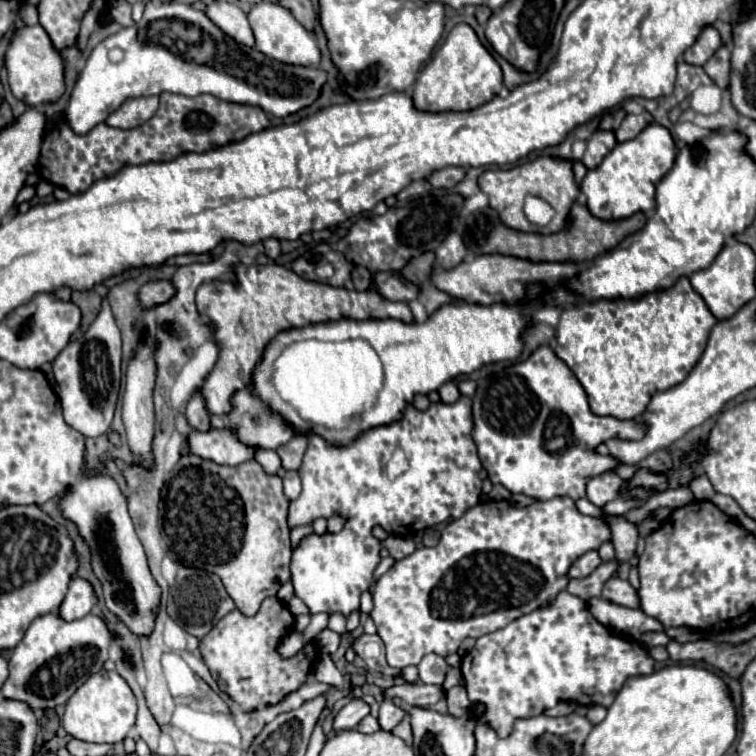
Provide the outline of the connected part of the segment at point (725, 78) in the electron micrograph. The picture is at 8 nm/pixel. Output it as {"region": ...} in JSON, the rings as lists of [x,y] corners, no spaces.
{"region":[[[722,45],[722,47],[704,63],[704,71],[706,71],[706,75],[708,75],[720,89],[726,89],[726,87],[728,87],[728,81],[730,81],[730,49]]]}

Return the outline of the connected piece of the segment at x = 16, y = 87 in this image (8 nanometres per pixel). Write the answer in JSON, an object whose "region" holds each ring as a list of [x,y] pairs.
{"region":[[[42,25],[22,27],[10,41],[6,51],[6,69],[8,69],[8,83],[10,91],[16,99],[24,101],[28,107],[56,103],[66,87],[64,87],[64,59],[60,51],[54,49],[48,33]]]}

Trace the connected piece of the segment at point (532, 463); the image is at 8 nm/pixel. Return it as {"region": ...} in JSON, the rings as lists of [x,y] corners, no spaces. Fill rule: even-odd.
{"region":[[[548,345],[538,347],[530,359],[516,363],[514,371],[522,379],[502,379],[502,387],[478,387],[472,405],[474,441],[482,467],[488,471],[488,479],[492,483],[504,485],[510,493],[524,493],[538,501],[548,501],[558,495],[566,495],[574,501],[586,497],[586,483],[592,477],[612,471],[620,465],[618,459],[596,453],[596,447],[608,439],[638,441],[646,433],[646,425],[638,419],[622,421],[610,415],[600,417],[592,413],[584,387]]]}

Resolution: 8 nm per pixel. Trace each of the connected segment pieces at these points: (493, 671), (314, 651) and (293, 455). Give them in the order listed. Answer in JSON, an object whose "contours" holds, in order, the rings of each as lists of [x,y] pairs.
{"contours":[[[[560,591],[548,607],[526,613],[514,619],[504,629],[478,637],[476,645],[462,657],[460,669],[466,681],[470,701],[474,705],[486,705],[486,713],[478,721],[490,723],[498,731],[498,735],[506,737],[514,719],[540,715],[544,713],[544,709],[550,709],[560,701],[610,707],[614,695],[618,695],[628,677],[650,675],[654,671],[654,659],[650,659],[650,653],[642,649],[636,641],[622,639],[606,631],[606,627],[602,627],[602,623],[598,623],[590,615],[586,601],[576,595],[570,595],[568,591]]],[[[268,597],[254,617],[246,617],[234,609],[200,639],[198,649],[212,677],[216,679],[218,687],[242,707],[242,711],[250,713],[258,707],[280,703],[288,693],[304,685],[312,673],[312,667],[320,657],[320,649],[314,641],[306,643],[290,659],[284,659],[278,653],[278,645],[282,637],[290,633],[292,625],[294,615],[288,611],[286,603],[282,603],[278,597]]],[[[294,435],[286,445],[278,447],[278,455],[282,459],[282,467],[286,471],[290,469],[298,469],[300,463],[302,463],[302,455],[306,451],[306,437],[300,437],[300,435]]]]}

